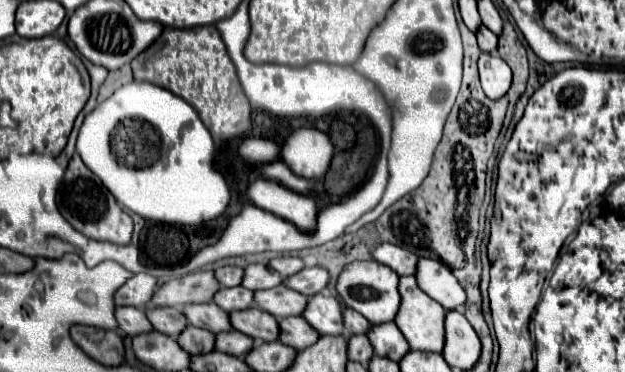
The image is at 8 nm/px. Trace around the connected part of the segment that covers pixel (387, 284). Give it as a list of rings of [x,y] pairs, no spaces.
[[[375,260],[353,262],[353,264],[345,266],[345,270],[341,272],[339,282],[337,282],[337,292],[341,294],[341,298],[345,300],[345,304],[349,308],[363,314],[371,324],[383,324],[383,322],[395,320],[397,308],[401,304],[397,284],[399,284],[399,274],[395,270],[391,270],[389,266],[379,264]]]

